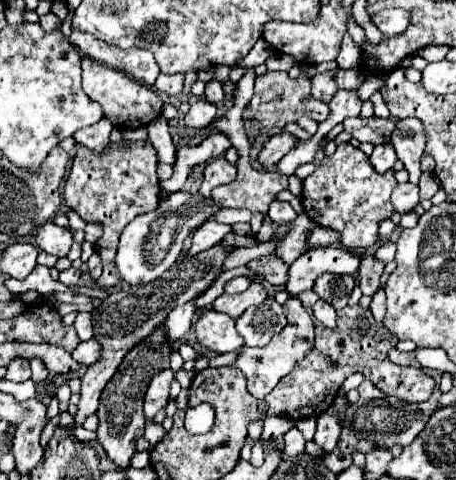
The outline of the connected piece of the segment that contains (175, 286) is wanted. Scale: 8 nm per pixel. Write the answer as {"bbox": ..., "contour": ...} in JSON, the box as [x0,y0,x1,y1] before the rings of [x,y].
{"bbox":[76,242,236,426],"contour":[[[222,242],[220,246],[214,246],[210,250],[196,254],[196,256],[190,256],[184,262],[176,262],[166,274],[162,274],[162,278],[158,278],[150,284],[116,290],[108,298],[100,300],[96,304],[96,308],[92,312],[92,328],[94,328],[94,338],[102,346],[102,358],[98,362],[94,362],[92,366],[88,366],[82,376],[82,390],[80,390],[82,398],[80,398],[78,414],[76,414],[78,426],[82,426],[82,422],[88,414],[96,412],[98,398],[100,398],[104,386],[114,376],[116,368],[122,364],[124,356],[138,342],[142,342],[150,332],[154,332],[166,320],[166,314],[174,306],[186,304],[190,300],[194,300],[198,294],[206,292],[214,284],[214,280],[224,272],[224,260],[228,256],[226,248],[236,248],[236,246]]]}

